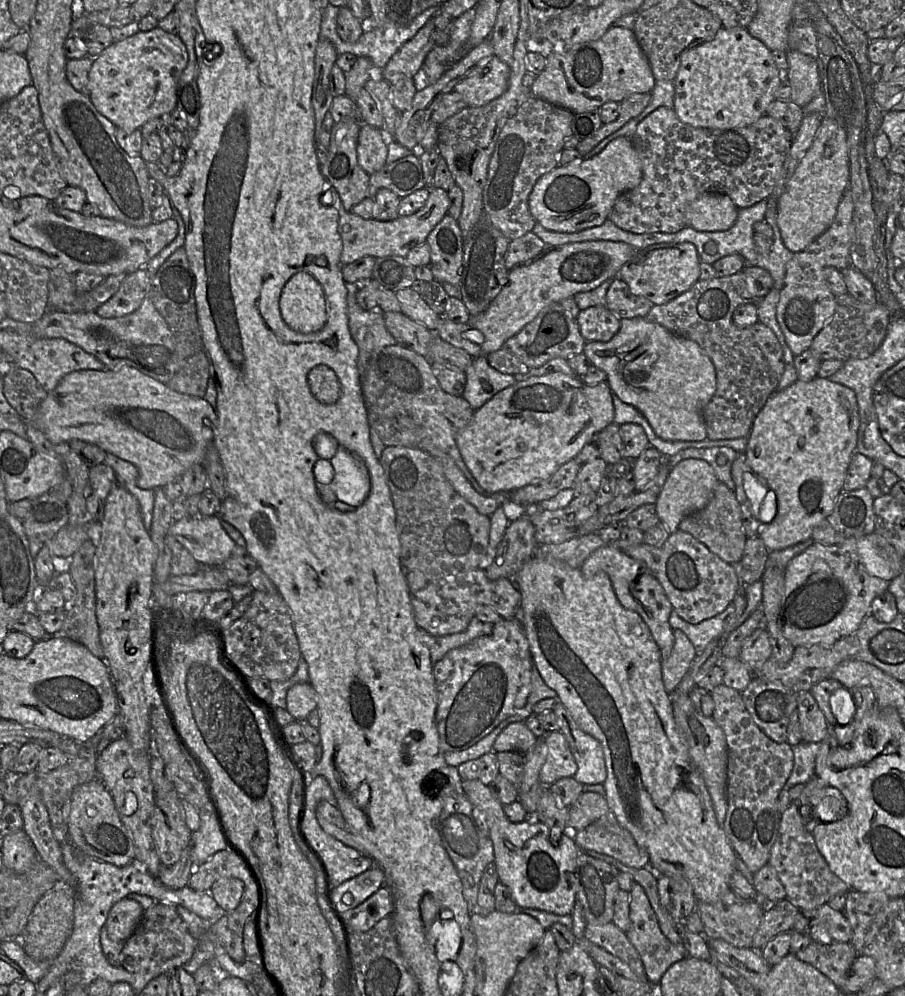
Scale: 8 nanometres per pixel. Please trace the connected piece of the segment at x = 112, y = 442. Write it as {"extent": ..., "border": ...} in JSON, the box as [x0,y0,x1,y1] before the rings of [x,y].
{"extent":[29,366,217,489],"border":[[[123,366],[123,367],[121,367],[117,370],[103,370],[103,371],[100,371],[100,370],[86,369],[86,370],[74,371],[74,372],[71,372],[71,373],[67,374],[66,376],[64,376],[61,379],[61,381],[58,383],[58,385],[55,387],[54,390],[47,393],[47,397],[41,403],[39,411],[38,411],[38,421],[34,421],[33,423],[29,423],[29,424],[36,425],[39,429],[41,429],[42,432],[47,437],[47,439],[51,443],[53,443],[54,445],[59,444],[59,443],[63,443],[63,442],[69,443],[69,441],[71,441],[71,440],[82,440],[82,441],[85,441],[85,442],[91,443],[91,444],[95,444],[95,445],[99,446],[100,448],[102,448],[105,452],[111,453],[111,454],[113,454],[113,455],[115,455],[115,456],[117,456],[121,459],[124,459],[126,461],[129,461],[129,462],[133,463],[137,467],[138,472],[139,472],[138,479],[137,479],[138,487],[140,487],[142,489],[155,489],[155,488],[163,488],[167,484],[170,484],[170,483],[174,482],[175,480],[180,478],[184,474],[184,472],[187,469],[189,469],[191,466],[193,466],[195,464],[203,464],[207,449],[214,441],[214,432],[213,432],[213,429],[212,429],[211,426],[215,425],[216,422],[217,422],[217,413],[216,413],[215,409],[211,406],[211,404],[206,399],[193,397],[193,396],[188,395],[188,394],[183,394],[183,393],[176,392],[176,391],[172,390],[166,383],[162,383],[162,382],[152,378],[151,376],[141,372],[137,368],[130,367],[130,366]]]}

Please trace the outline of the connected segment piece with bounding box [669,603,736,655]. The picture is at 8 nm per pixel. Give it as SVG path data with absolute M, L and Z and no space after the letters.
M730 603L722 613L703 620L698 624L691 624L683 620L675 609L672 609L669 624L673 630L680 629L687 635L695 648L696 654L699 655L704 651L709 642L723 632L724 621L735 610L734 604Z

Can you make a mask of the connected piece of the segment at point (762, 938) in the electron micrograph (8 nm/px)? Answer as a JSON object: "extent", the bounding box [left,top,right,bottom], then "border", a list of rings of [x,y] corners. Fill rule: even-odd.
{"extent":[751,899,799,951],"border":[[[788,899],[769,904],[764,910],[761,924],[753,937],[751,948],[760,951],[766,943],[793,928],[799,909]]]}

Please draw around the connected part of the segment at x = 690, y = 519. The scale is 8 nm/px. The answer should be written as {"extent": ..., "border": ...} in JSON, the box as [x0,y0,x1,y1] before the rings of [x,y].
{"extent":[679,481,747,564],"border":[[[719,481],[711,501],[701,510],[688,514],[679,524],[679,529],[691,534],[723,561],[733,564],[742,559],[747,537],[743,531],[741,508],[735,492]]]}

